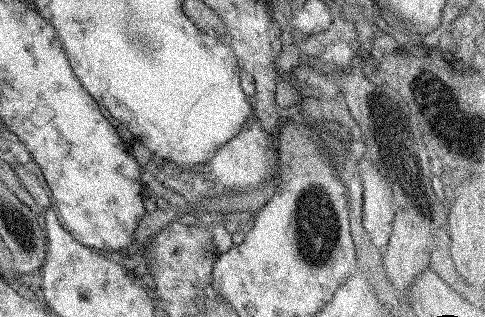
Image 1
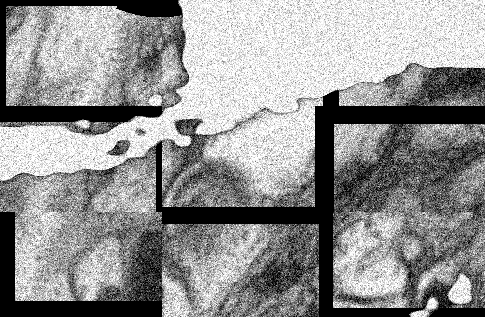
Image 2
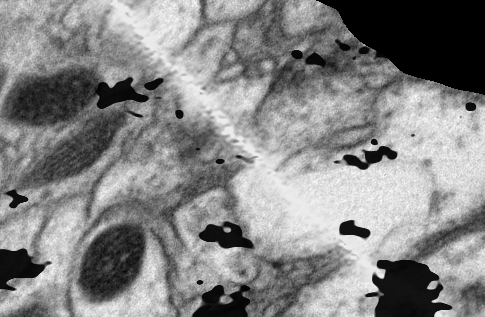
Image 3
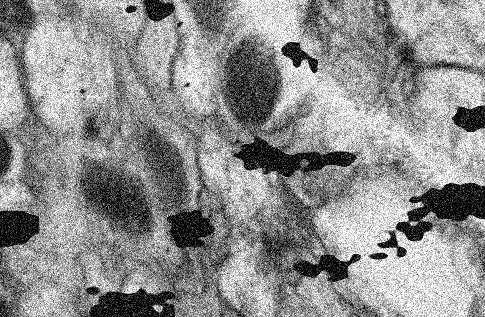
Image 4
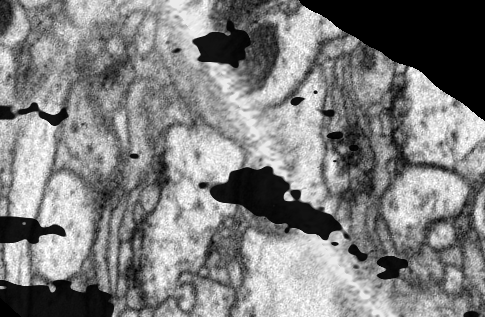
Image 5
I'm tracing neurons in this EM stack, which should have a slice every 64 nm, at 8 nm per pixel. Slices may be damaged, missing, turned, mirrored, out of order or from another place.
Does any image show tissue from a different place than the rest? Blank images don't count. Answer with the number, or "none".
none

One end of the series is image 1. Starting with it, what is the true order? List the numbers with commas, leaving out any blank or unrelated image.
1, 3, 4, 2, 5

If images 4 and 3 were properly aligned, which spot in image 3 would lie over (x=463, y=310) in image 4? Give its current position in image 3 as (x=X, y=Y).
(x=426, y=192)

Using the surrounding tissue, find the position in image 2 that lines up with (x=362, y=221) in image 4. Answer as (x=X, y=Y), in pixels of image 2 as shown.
(x=250, y=152)

